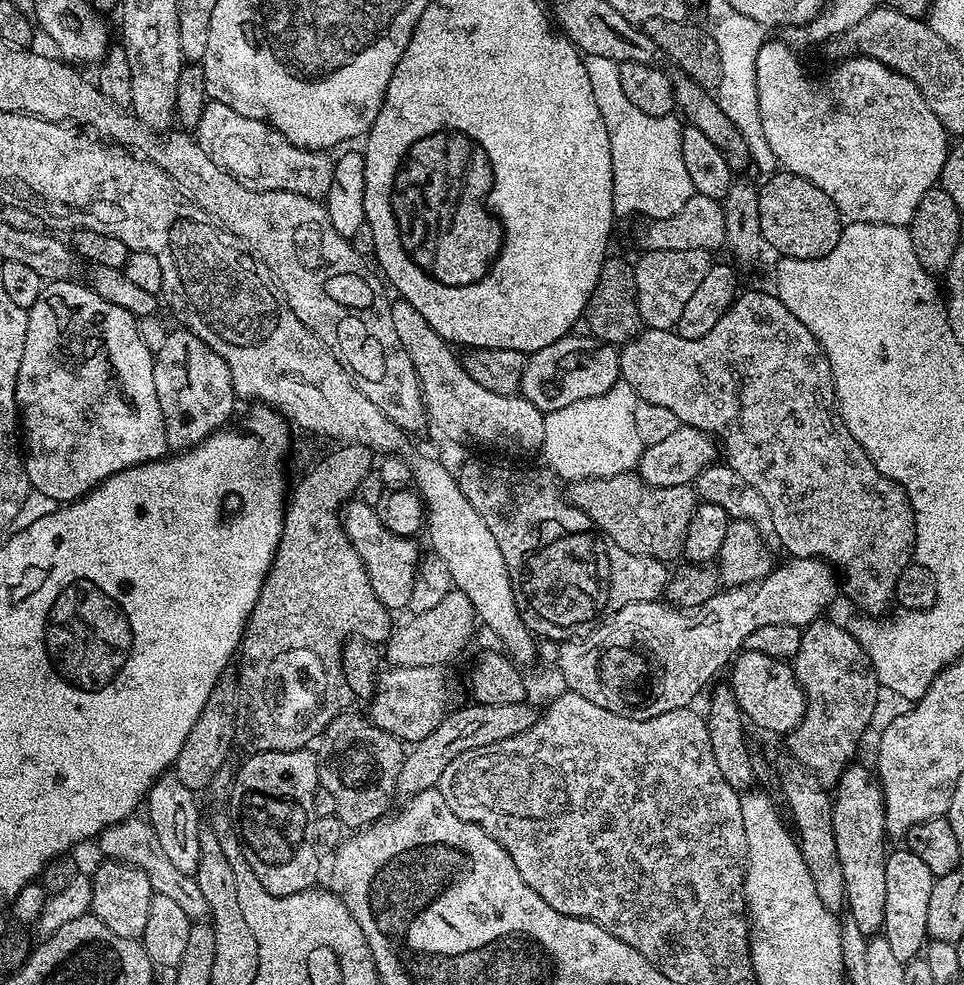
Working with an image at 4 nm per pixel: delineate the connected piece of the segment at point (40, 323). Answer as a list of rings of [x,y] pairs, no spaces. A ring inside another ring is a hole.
[[[75,279],[53,280],[45,283],[40,291],[38,302],[28,309],[28,329],[26,330],[26,350],[24,351],[24,368],[27,371],[37,372],[40,376],[28,376],[21,374],[16,383],[16,403],[18,416],[22,421],[22,440],[26,445],[24,456],[24,469],[28,475],[28,483],[33,489],[46,498],[54,498],[58,502],[64,500],[79,501],[89,495],[94,486],[99,486],[111,476],[124,472],[128,468],[135,468],[137,464],[147,464],[153,460],[159,460],[165,455],[168,448],[166,435],[166,417],[160,408],[160,391],[154,386],[154,354],[144,344],[140,337],[137,317],[130,315],[122,306],[114,306],[106,302],[91,287],[75,284]]]

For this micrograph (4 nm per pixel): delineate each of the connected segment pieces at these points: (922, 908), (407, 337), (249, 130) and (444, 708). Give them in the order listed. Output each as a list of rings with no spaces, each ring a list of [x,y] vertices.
[[[900,846],[897,852],[889,851],[887,853],[888,861],[886,862],[886,906],[882,910],[884,916],[884,928],[882,935],[886,938],[886,942],[890,942],[893,954],[902,961],[910,961],[917,959],[921,955],[920,952],[924,948],[924,943],[930,940],[928,935],[928,911],[930,907],[930,890],[932,889],[932,881],[934,879],[932,872],[922,862],[922,858],[918,858],[918,854],[914,854],[907,846]]]
[[[396,298],[391,301],[391,306],[394,330],[397,331],[398,338],[402,338],[402,346],[406,346],[406,354],[410,354],[416,367],[431,423],[440,427],[440,432],[446,439],[457,440],[460,444],[481,444],[484,448],[497,448],[500,452],[512,451],[512,456],[516,458],[530,456],[543,449],[545,413],[540,412],[538,406],[530,403],[525,396],[494,394],[494,390],[486,390],[486,386],[478,386],[478,382],[470,378],[458,356],[456,360],[455,354],[451,352],[453,349],[428,325],[426,318],[422,318],[422,314],[418,314],[418,310],[410,306],[410,302]]]
[[[217,100],[205,103],[196,124],[195,139],[201,150],[226,174],[230,174],[242,186],[252,192],[289,192],[323,201],[334,178],[334,160],[327,151],[299,148],[271,128],[263,120],[255,120],[246,114],[238,114],[230,106]]]
[[[424,665],[424,666],[410,666],[409,668],[393,667],[388,670],[388,673],[379,677],[376,691],[372,693],[370,697],[370,703],[372,703],[372,713],[370,713],[370,719],[373,724],[379,726],[382,730],[386,730],[390,735],[396,736],[401,742],[415,742],[418,740],[427,740],[428,735],[433,732],[442,721],[448,717],[450,709],[453,707],[452,704],[452,684],[448,681],[448,676],[444,673],[445,669],[441,665]]]

